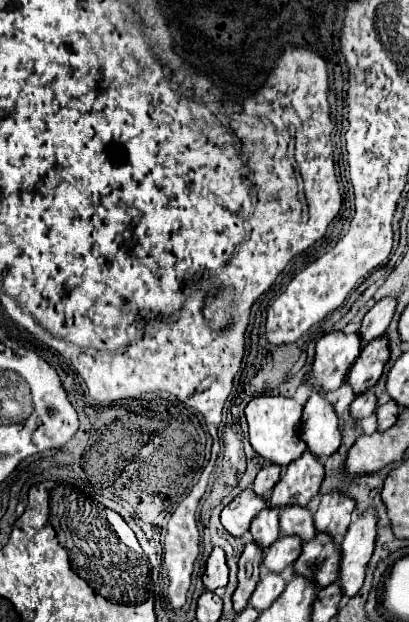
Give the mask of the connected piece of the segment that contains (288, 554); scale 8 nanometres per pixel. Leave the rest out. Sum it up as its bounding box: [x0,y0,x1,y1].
[264,535,302,573]

